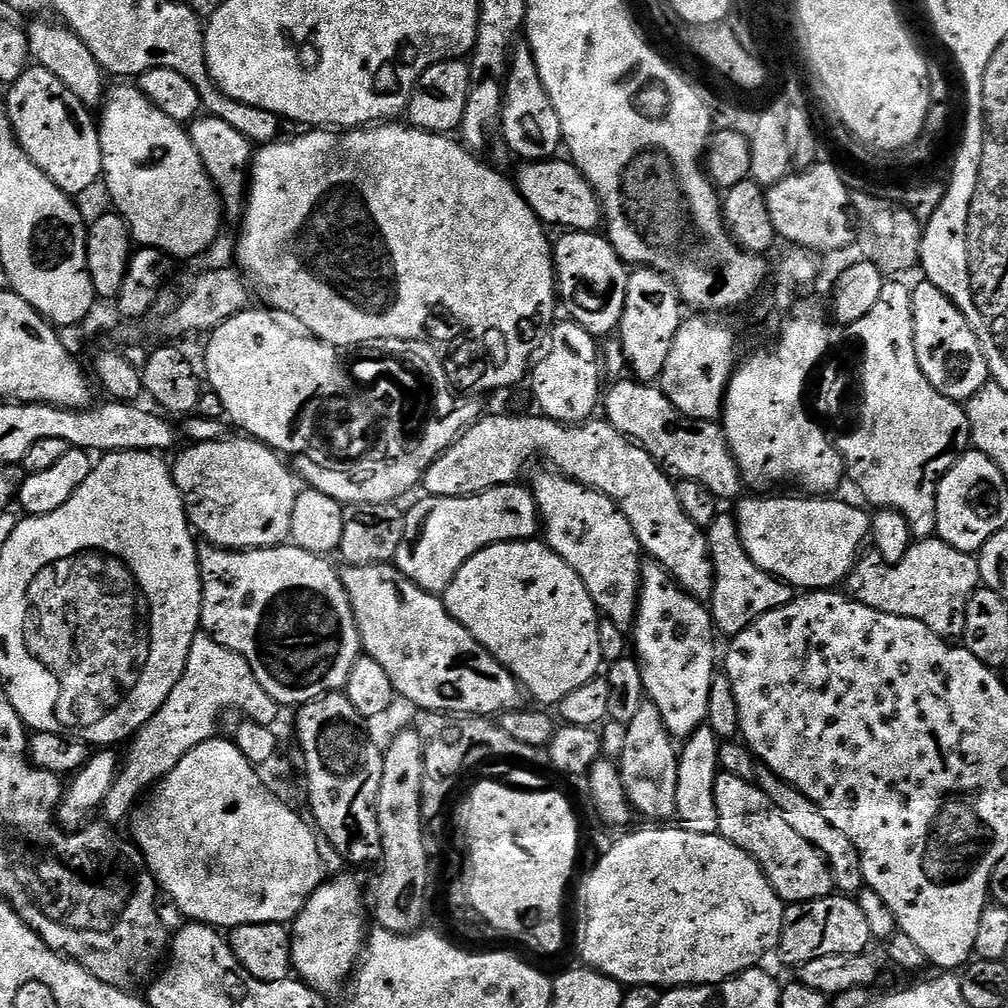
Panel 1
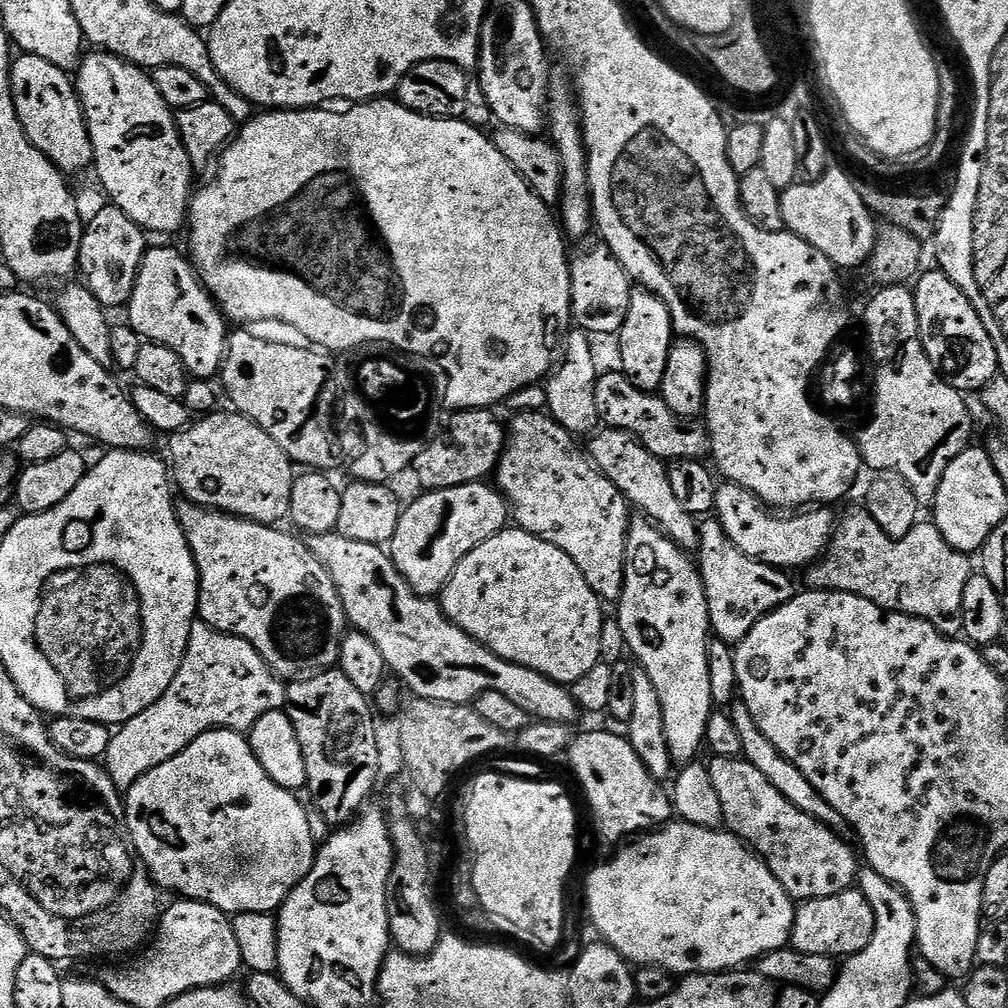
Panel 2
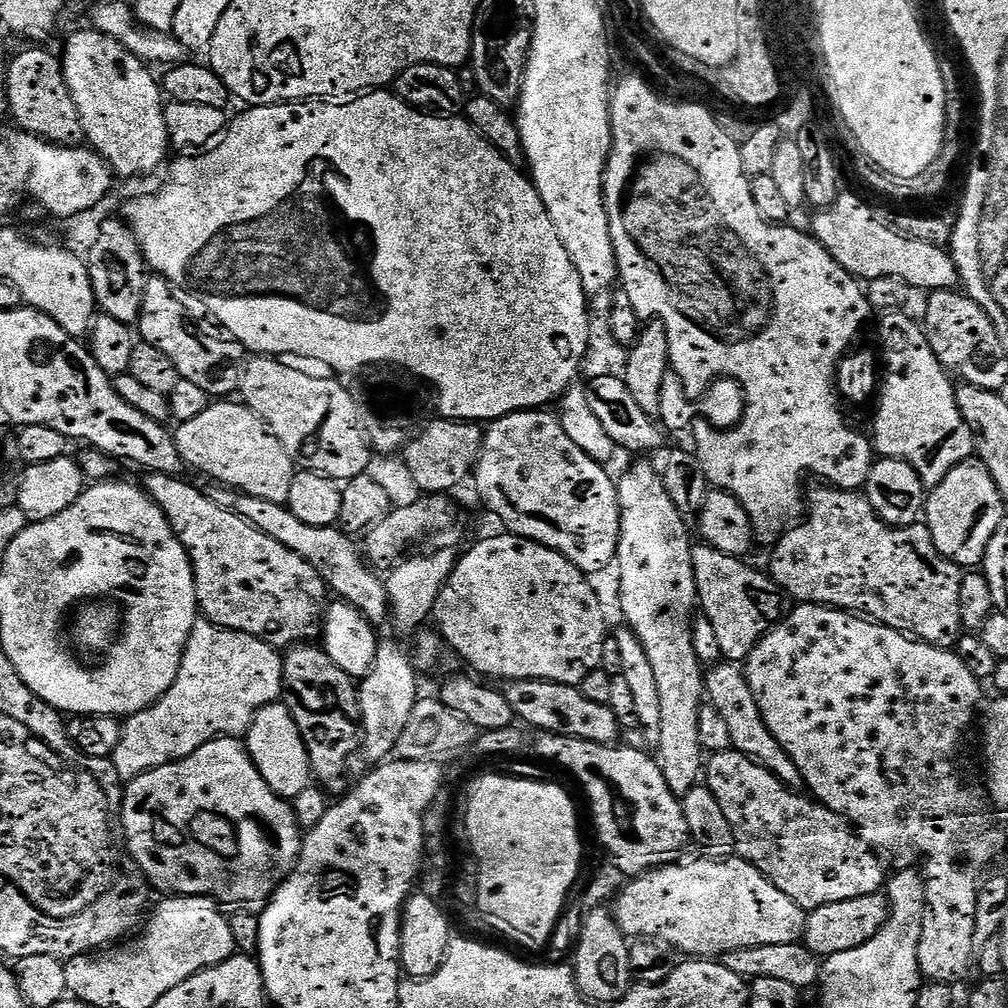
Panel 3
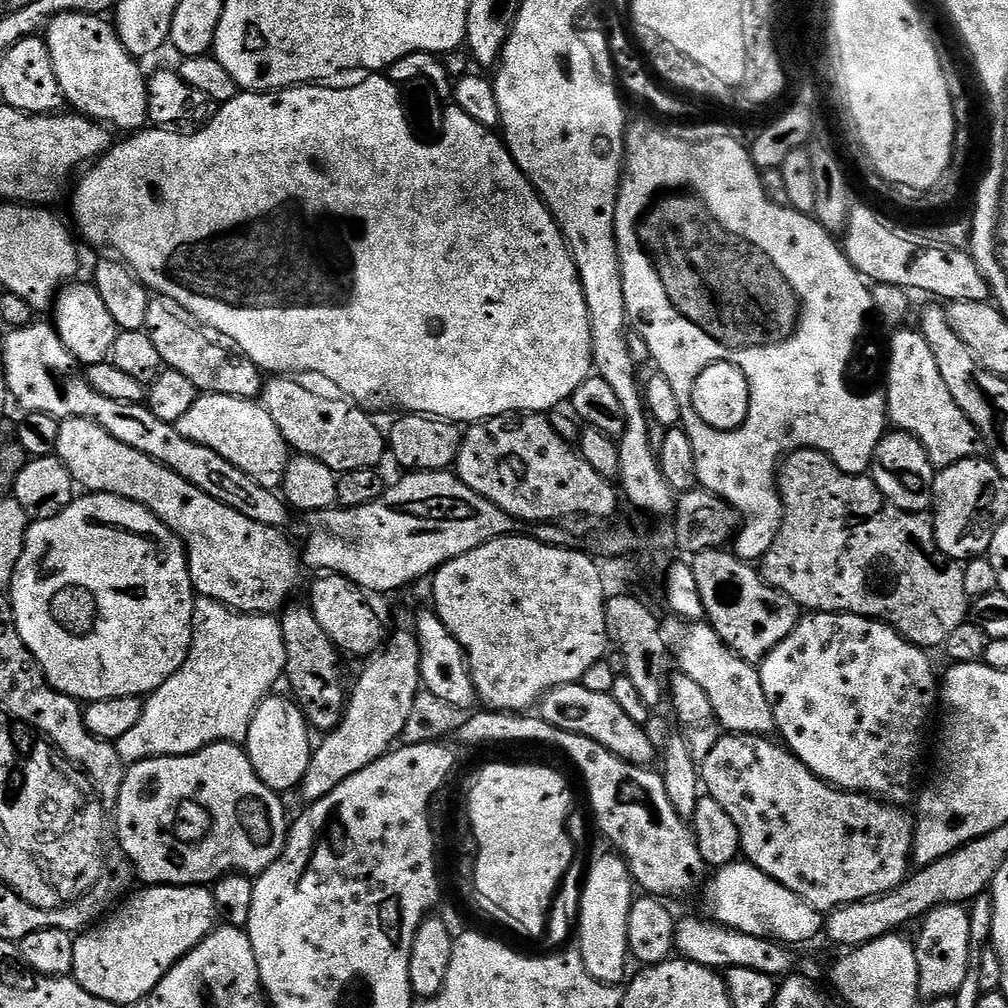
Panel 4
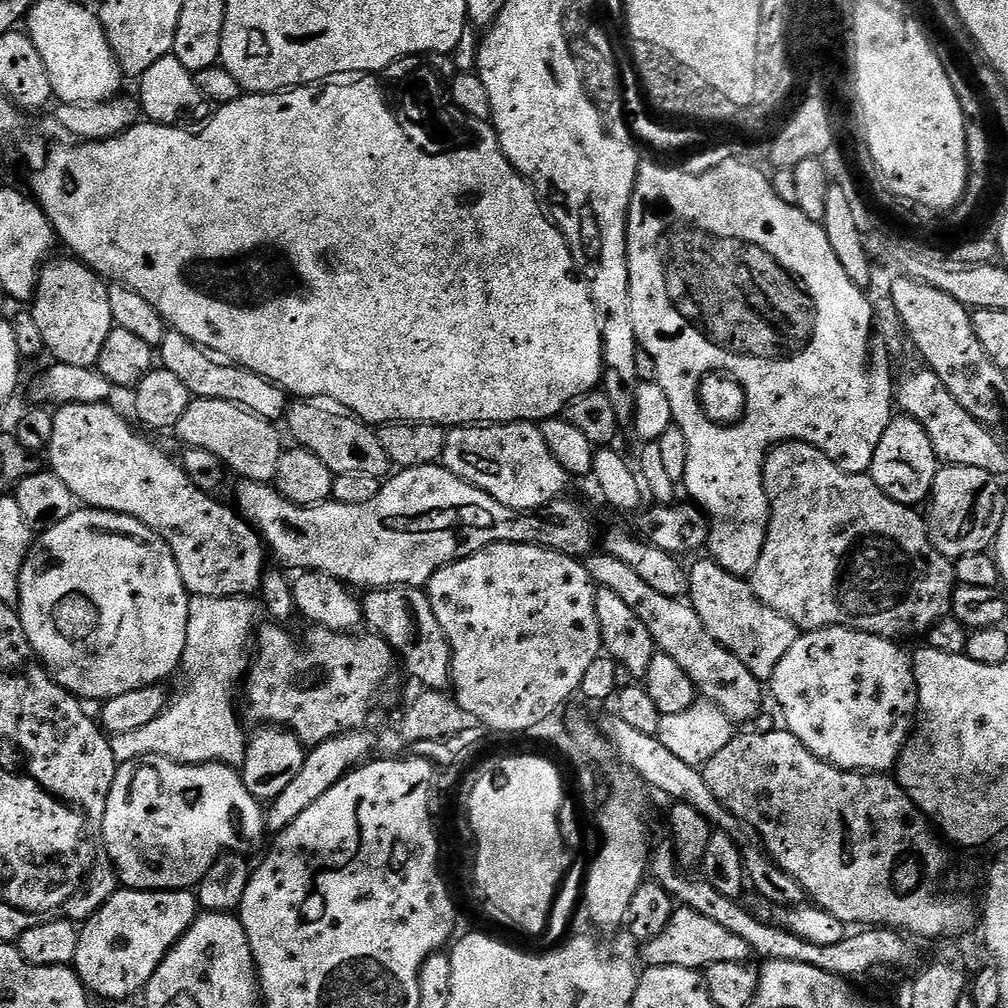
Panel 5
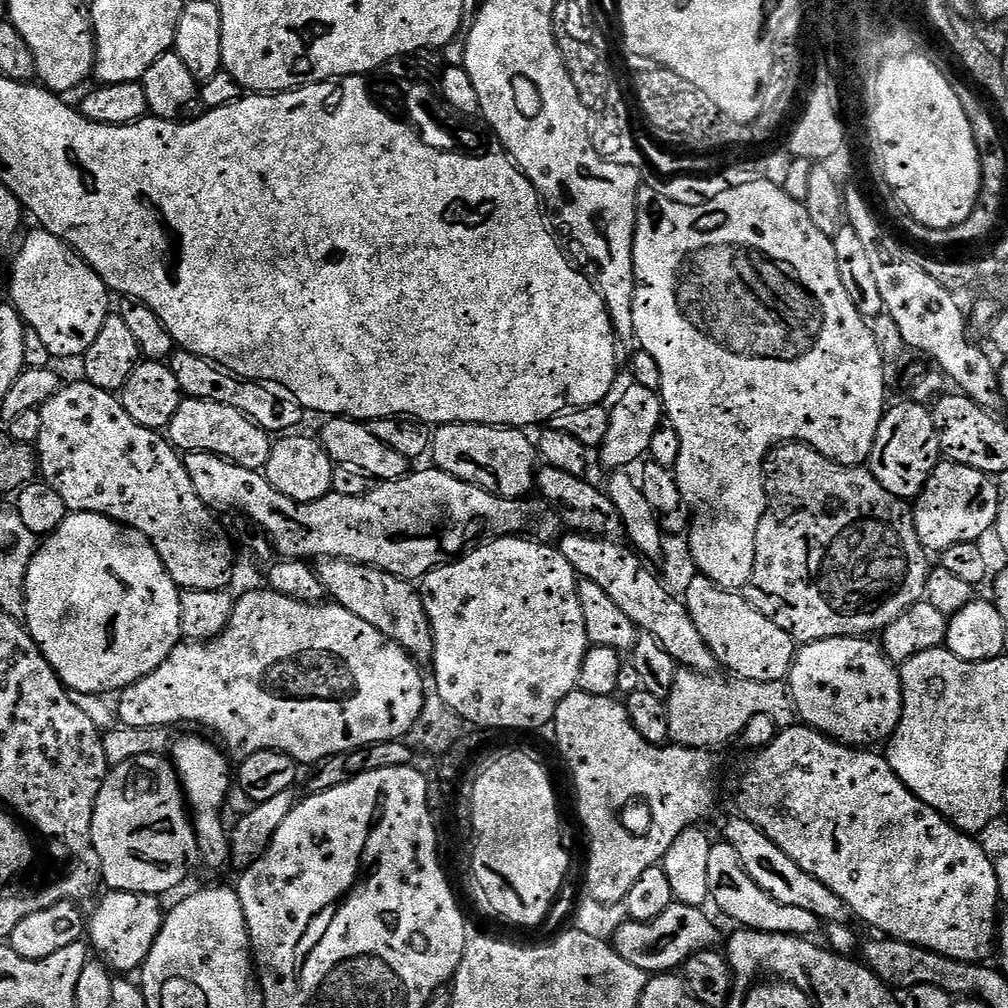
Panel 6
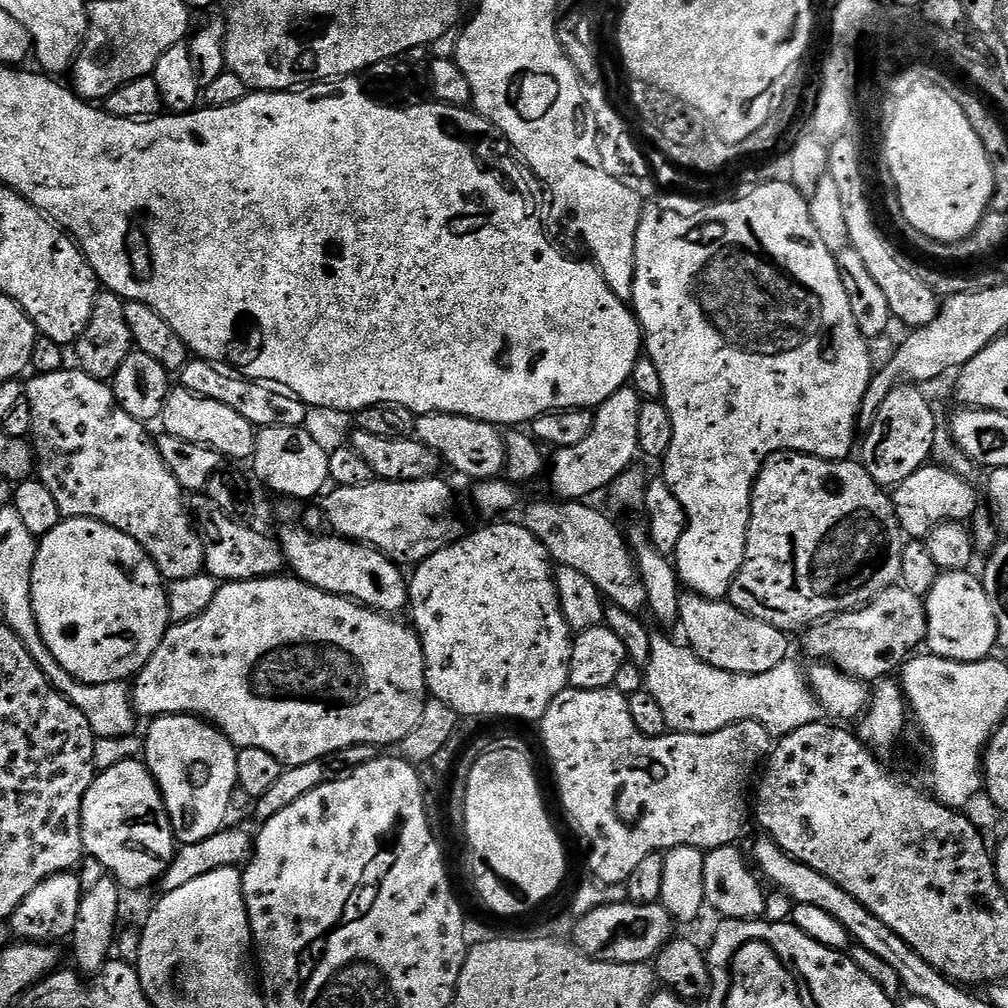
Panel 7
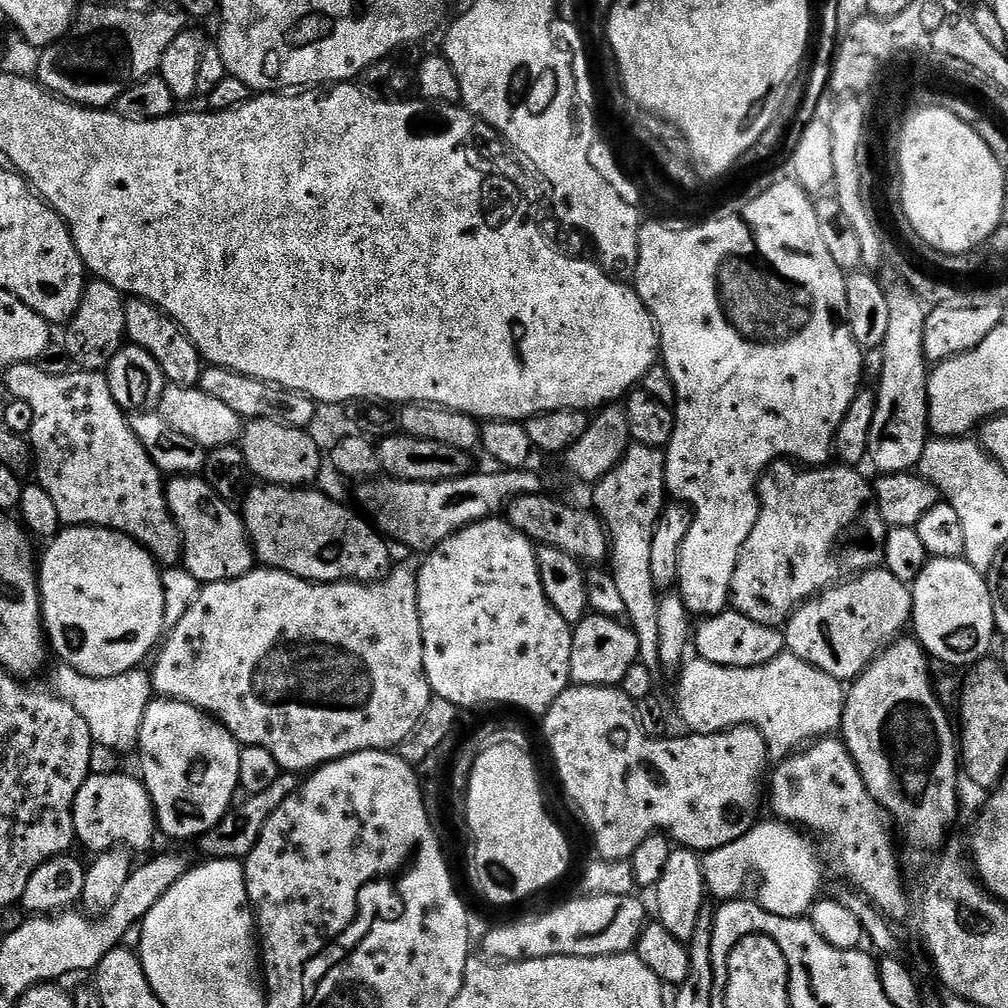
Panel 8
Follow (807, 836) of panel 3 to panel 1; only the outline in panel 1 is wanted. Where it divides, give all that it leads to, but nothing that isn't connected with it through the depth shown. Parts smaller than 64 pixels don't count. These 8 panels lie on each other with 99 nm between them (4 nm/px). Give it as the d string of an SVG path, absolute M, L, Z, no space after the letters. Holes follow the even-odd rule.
M721 771L717 775L714 782L714 802L719 831L735 844L741 844L760 863L760 868L768 875L772 889L780 895L785 905L821 900L823 896L833 895L832 869L829 867L827 857L794 828L792 821L779 808L775 799L769 793L768 797L754 783L751 779L730 772Z

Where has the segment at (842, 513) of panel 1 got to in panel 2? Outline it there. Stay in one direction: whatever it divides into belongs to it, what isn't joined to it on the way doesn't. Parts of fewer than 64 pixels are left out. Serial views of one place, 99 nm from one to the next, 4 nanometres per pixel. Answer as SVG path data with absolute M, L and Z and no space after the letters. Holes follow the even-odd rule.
M727 482L721 483L716 489L714 512L726 530L726 538L730 538L730 542L734 542L742 554L781 570L804 570L815 564L828 549L832 534L838 527L837 513L832 513L827 507L800 510L795 514L777 514L754 494L750 494L750 490Z

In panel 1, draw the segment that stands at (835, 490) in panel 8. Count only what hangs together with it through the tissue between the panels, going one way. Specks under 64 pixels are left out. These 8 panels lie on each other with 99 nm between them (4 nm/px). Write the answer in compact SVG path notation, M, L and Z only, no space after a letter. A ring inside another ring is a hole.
M939 538L917 539L897 564L886 562L878 551L868 551L857 559L846 579L847 595L871 608L914 618L939 636L963 637L966 606L982 584L980 562L973 553L954 550Z

